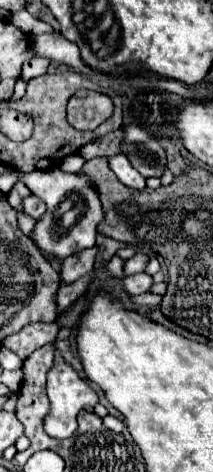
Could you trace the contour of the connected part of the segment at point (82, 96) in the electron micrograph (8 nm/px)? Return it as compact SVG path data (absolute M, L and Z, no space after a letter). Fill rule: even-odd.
M78 90L68 102L68 122L78 130L94 130L112 114L112 100L94 90Z

